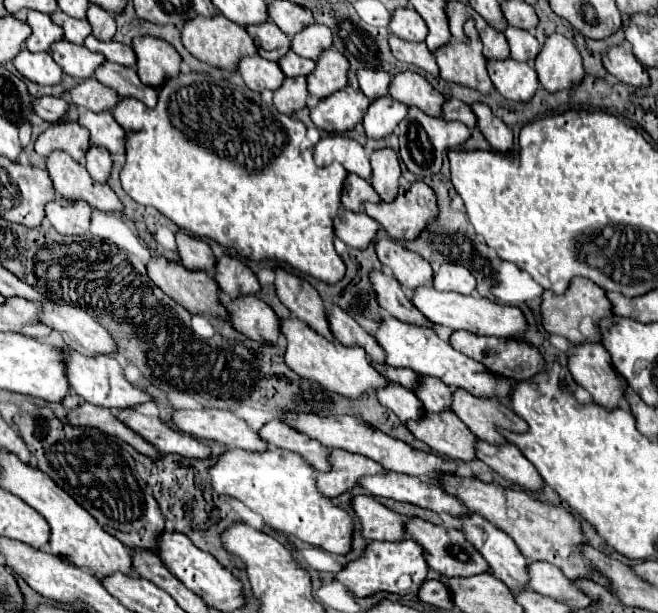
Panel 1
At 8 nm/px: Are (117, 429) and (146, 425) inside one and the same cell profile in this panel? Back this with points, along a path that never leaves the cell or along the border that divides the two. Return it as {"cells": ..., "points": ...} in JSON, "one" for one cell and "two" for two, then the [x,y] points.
{"cells":"two","points":[[113,409],[114,416],[122,424],[125,424],[136,434],[139,434],[146,442],[154,446],[155,449],[161,451],[162,454]]}

